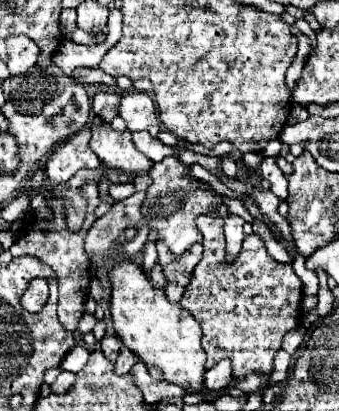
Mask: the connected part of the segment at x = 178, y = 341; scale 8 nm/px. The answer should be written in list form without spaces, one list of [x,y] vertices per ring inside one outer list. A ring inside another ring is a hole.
[[[123,260],[109,270],[111,280],[111,320],[117,336],[123,344],[141,358],[145,364],[153,364],[163,370],[165,380],[181,388],[203,388],[205,376],[205,350],[201,346],[203,330],[199,320],[187,312],[181,304],[171,304],[163,290],[151,286],[149,276],[141,264]]]

